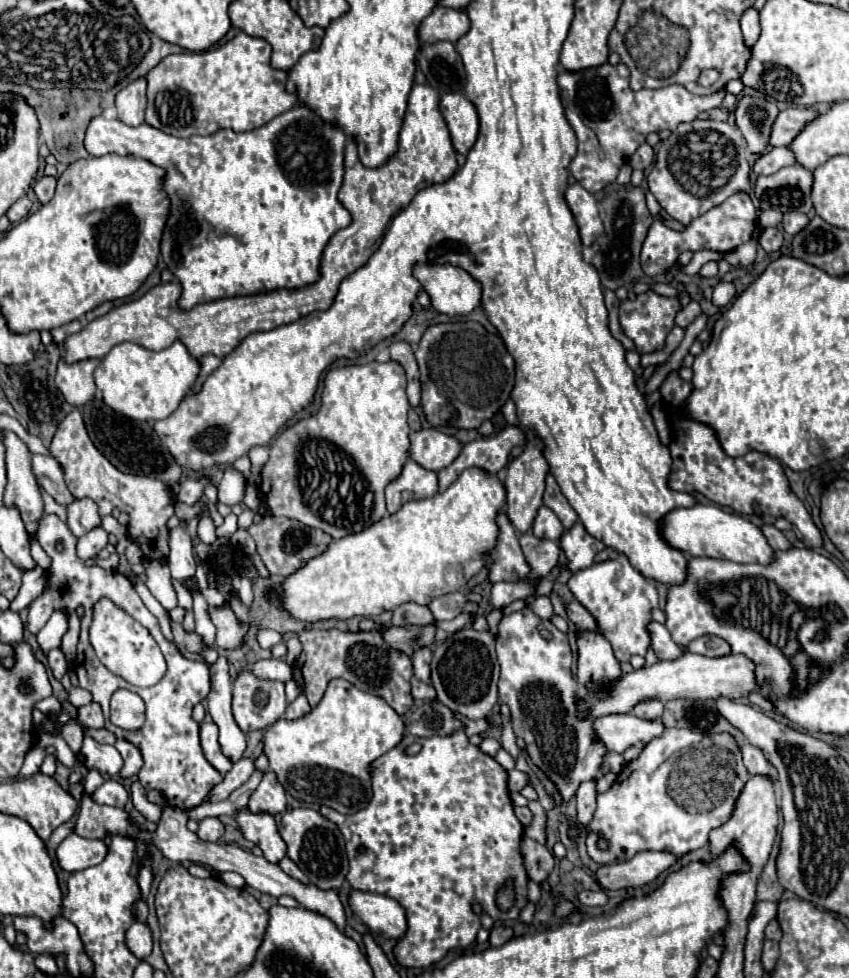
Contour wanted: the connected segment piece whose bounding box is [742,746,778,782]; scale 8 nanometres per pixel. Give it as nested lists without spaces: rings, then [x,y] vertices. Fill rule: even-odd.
[[[750,746],[750,750],[748,748],[742,748],[742,756],[744,756],[744,764],[746,764],[746,768],[748,768],[748,772],[752,776],[760,774],[760,776],[770,778],[772,782],[778,782],[778,776],[774,772],[774,768],[764,758],[764,754],[760,752],[760,748],[756,748],[756,746]]]

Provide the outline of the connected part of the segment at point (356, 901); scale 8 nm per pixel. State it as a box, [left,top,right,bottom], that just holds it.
[350,892,408,940]

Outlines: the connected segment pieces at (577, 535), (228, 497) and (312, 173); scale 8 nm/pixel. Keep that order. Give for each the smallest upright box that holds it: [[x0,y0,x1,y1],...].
[[558,522,604,572],[218,468,244,506],[84,106,352,310]]

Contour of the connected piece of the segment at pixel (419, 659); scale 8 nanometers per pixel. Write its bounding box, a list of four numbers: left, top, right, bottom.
[412,648,432,684]

